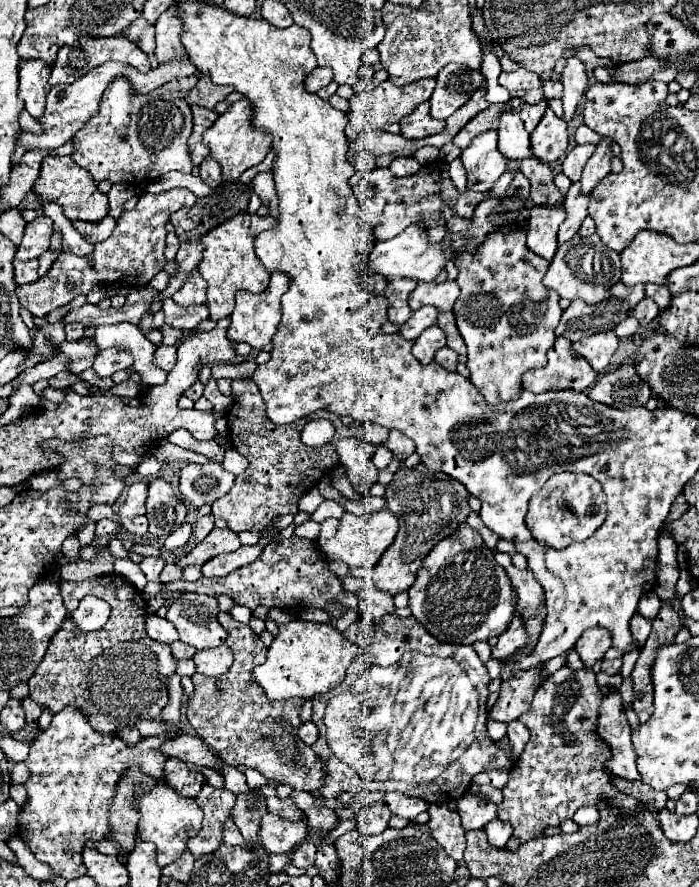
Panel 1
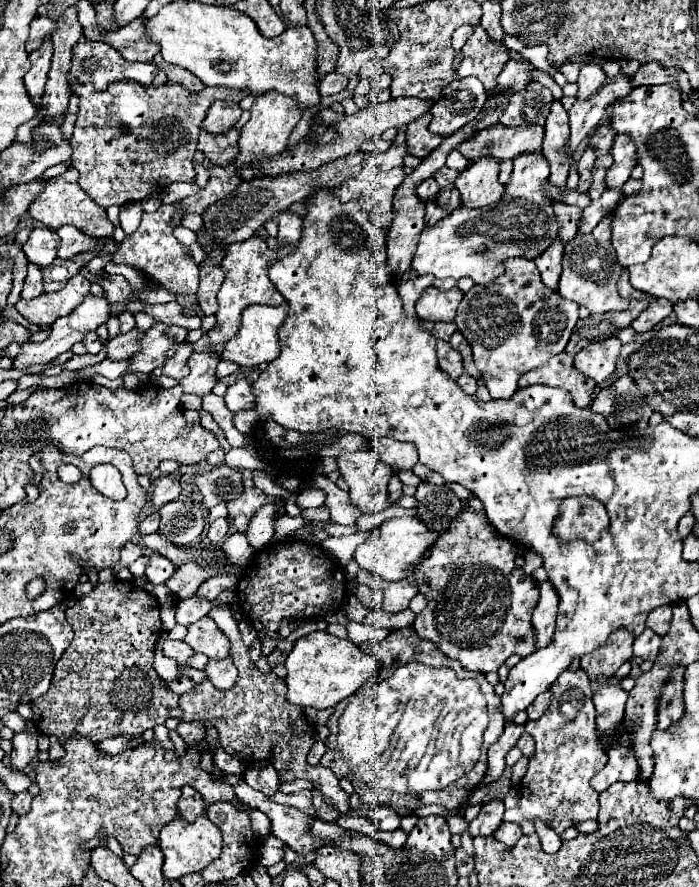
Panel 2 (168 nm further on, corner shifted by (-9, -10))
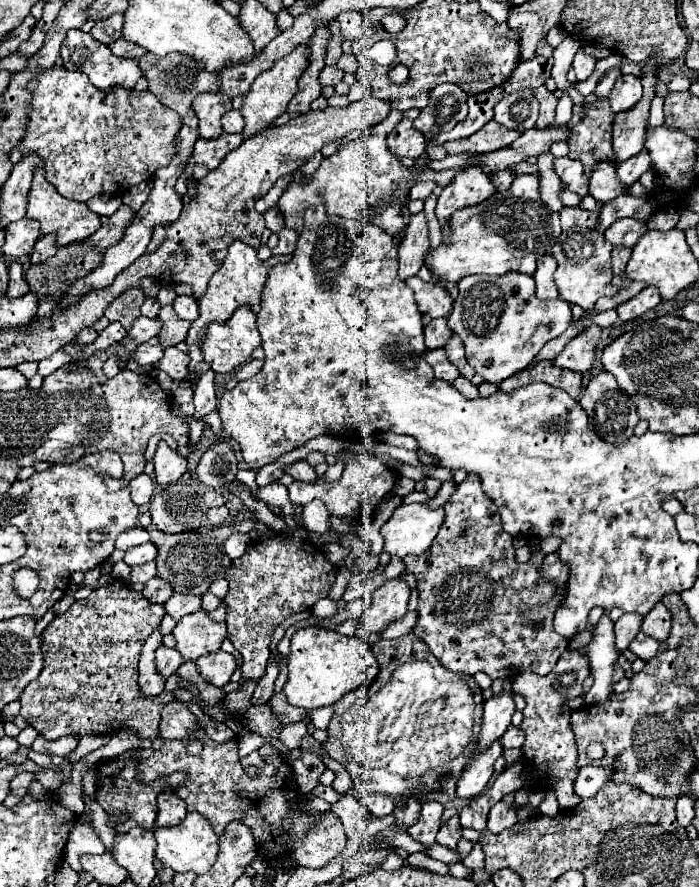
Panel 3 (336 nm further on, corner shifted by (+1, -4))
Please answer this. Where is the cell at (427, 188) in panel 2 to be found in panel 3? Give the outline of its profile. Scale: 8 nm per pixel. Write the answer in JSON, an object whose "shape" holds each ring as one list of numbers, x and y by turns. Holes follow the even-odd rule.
{"shape":[[426,181,426,183,418,183,418,185,414,185,412,189,410,189,410,199,426,199,430,193,432,193,432,189,434,189,436,185,432,183,432,181]]}

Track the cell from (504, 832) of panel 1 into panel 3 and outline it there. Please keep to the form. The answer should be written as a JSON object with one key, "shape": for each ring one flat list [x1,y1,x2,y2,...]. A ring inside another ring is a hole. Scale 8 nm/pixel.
{"shape":[[498,801,488,815,488,831,498,833,504,831,508,827,512,827,516,823,516,809,514,805,506,805,504,801]]}

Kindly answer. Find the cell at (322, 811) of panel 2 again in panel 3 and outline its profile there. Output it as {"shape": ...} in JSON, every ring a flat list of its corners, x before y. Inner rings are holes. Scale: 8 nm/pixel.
{"shape":[[318,785,318,787,314,789,314,795,316,795,316,797,326,799,328,803,336,803,336,801,338,801,338,797,340,797,340,793,338,793,332,785]]}

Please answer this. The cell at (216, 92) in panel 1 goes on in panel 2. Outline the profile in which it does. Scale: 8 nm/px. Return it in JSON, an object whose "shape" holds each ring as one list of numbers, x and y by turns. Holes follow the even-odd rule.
{"shape":[[220,99,214,101,208,109,206,119,202,121,202,129,206,129,208,133,220,133,220,131,228,131,228,127,232,127,242,115,240,103,228,101,228,99]]}

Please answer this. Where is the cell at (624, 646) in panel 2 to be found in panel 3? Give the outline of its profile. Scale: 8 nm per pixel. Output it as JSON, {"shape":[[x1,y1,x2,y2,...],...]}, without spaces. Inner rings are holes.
{"shape":[[624,613,618,621,616,621,616,647,618,651,624,651,630,641,640,633,644,617,640,613]]}

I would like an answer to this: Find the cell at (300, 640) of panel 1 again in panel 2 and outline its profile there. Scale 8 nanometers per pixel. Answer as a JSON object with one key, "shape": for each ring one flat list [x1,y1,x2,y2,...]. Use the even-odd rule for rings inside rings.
{"shape":[[314,631,306,637,300,637,292,651,286,655,284,667,288,671,286,699,300,707,328,709,350,697,364,681,378,675,378,661,372,655,366,655,350,639,338,639,328,631]]}

